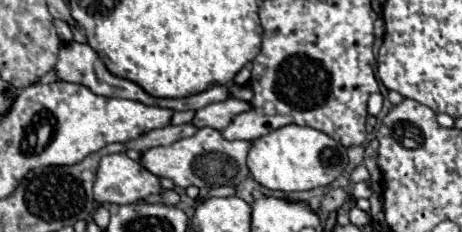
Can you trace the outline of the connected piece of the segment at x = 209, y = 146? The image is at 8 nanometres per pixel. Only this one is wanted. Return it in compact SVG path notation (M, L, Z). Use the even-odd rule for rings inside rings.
M202 127L188 139L180 139L168 147L154 147L152 151L146 151L140 163L154 175L168 177L184 189L190 185L206 189L212 189L216 185L238 185L250 175L246 165L250 145L250 141L228 141L218 129Z

